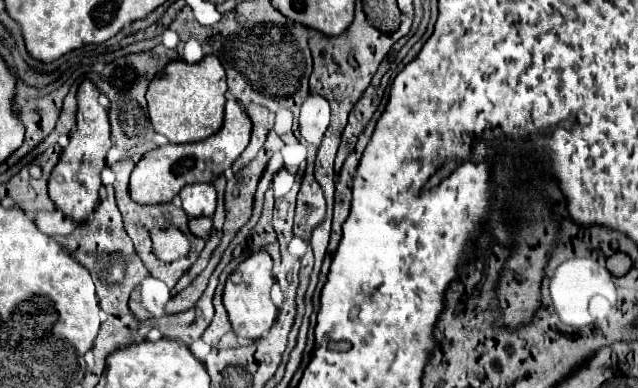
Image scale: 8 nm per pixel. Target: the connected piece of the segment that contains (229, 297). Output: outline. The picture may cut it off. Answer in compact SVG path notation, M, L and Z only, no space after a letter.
M259 250L259 252L253 252L249 258L245 258L237 270L227 278L227 284L225 284L225 292L223 292L223 304L227 308L227 314L229 314L229 322L231 322L231 328L237 336L241 338L251 338L251 340L257 340L261 338L275 322L275 316L277 316L277 308L275 304L271 302L271 286L273 286L273 262L271 262L271 256L265 252L265 250Z

